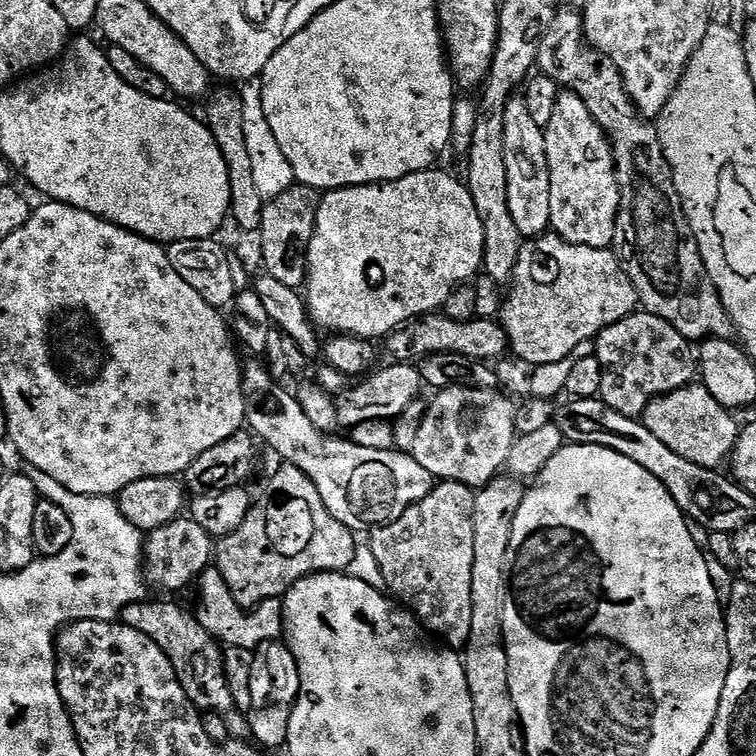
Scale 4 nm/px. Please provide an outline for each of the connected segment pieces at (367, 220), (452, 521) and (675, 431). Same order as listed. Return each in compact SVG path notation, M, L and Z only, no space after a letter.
M436 171L406 174L397 180L385 180L383 184L359 184L353 188L334 188L325 191L319 197L316 206L316 225L312 230L306 253L306 280L308 276L306 303L310 320L317 329L329 328L329 333L347 334L359 338L387 337L389 332L407 320L414 320L418 316L426 316L429 312L443 309L442 306L447 302L452 287L455 284L464 284L468 279L469 283L481 271L484 262L483 226L467 183L461 177L459 180L448 172Z
M441 480L435 485L432 492L422 497L417 504L408 506L395 520L391 520L380 527L375 527L371 529L370 532L370 536L372 536L372 556L376 559L376 564L380 567L380 572L384 575L385 582L388 583L389 589L387 588L387 591L391 593L397 601L400 599L401 602L404 603L401 605L406 606L407 611L411 612L429 633L437 632L437 634L441 636L439 639L453 650L463 649L468 643L468 634L472 631L472 567L474 566L474 522L472 521L472 514L475 510L476 497L473 489L462 482Z
M693 382L673 392L655 396L645 406L642 421L651 434L674 453L686 458L686 462L713 470L719 469L719 464L731 457L741 429L735 415L715 400L703 382Z

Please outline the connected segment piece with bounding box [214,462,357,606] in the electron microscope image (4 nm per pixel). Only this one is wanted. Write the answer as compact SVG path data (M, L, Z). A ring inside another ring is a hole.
M281 463L261 500L246 514L242 526L219 541L214 564L236 601L263 605L283 597L289 588L315 572L347 569L356 556L354 532L331 516L314 482L294 465Z

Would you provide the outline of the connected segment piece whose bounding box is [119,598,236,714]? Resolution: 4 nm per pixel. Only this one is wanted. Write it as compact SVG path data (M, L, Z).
M145 598L137 604L123 608L119 619L126 626L149 636L168 655L180 678L180 685L187 690L189 701L197 709L208 714L228 714L235 706L236 700L228 689L228 676L224 673L221 645L204 629L191 611L188 613L176 604L159 604L156 600Z

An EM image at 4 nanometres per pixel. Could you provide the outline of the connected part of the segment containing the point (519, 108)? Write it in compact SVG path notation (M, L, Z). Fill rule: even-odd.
M513 95L505 108L505 126L502 135L506 166L506 194L509 196L510 215L524 238L543 236L550 228L550 172L544 150L544 128L526 110L523 95Z

